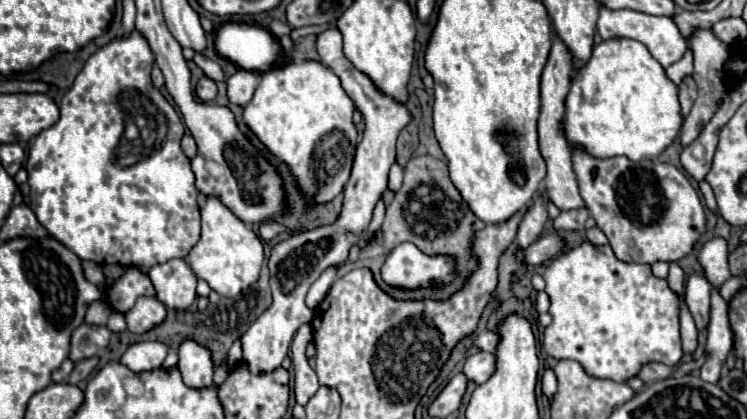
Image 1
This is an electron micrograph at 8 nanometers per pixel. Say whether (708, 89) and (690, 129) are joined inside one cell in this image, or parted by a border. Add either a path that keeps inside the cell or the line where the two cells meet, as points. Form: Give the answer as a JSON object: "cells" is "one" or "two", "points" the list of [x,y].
{"cells":"one","points":[[697,108]]}

